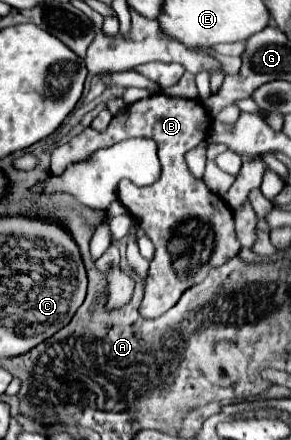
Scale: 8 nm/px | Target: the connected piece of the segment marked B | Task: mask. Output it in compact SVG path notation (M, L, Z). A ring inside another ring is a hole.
M153 94L113 116L105 132L85 128L69 142L51 150L51 172L59 176L69 164L89 158L89 152L107 148L121 140L145 136L157 142L159 160L163 166L161 178L155 184L143 188L135 186L128 179L121 180L119 184L119 202L129 210L129 214L137 220L137 226L155 246L155 256L151 260L149 278L145 284L145 298L139 306L139 314L143 318L159 318L165 314L179 302L187 288L205 280L209 266L221 266L241 250L235 238L233 212L217 194L205 186L205 182L199 182L191 176L183 158L187 150L203 142L207 122L209 114L199 100Z

